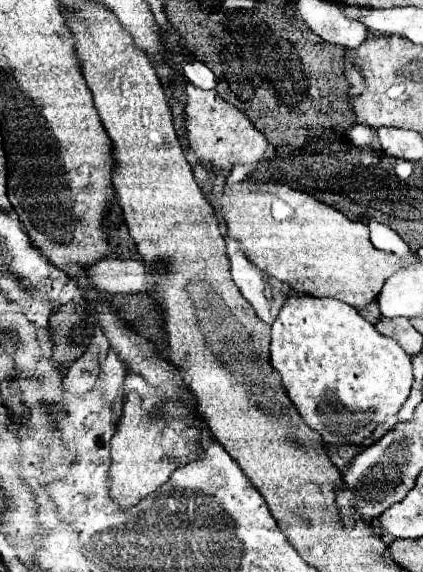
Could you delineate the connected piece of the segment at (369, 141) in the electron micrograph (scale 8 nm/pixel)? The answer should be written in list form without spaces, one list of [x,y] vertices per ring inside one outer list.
[[[356,123],[352,129],[350,129],[350,141],[354,145],[360,145],[360,147],[372,147],[372,149],[380,149],[380,143],[378,143],[378,135],[372,127],[368,125],[362,125],[362,123]]]

